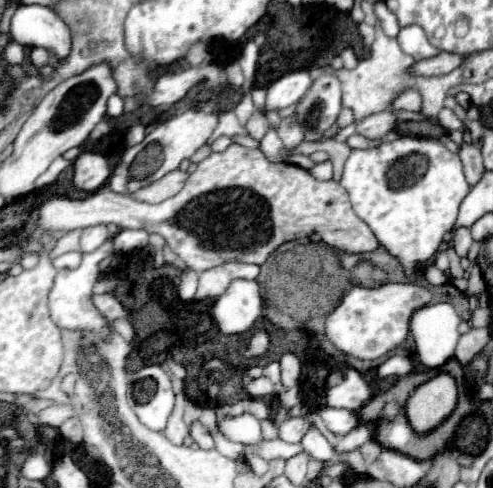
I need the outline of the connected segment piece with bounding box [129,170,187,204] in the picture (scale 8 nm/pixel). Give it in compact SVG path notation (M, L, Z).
M175 170L175 172L165 174L165 176L159 178L159 180L151 182L151 184L145 186L145 188L139 188L137 192L133 192L133 194L129 194L129 196L135 198L135 200L141 200L141 202L151 202L151 204L163 202L163 200L175 196L175 194L183 188L185 178L187 178L187 172Z

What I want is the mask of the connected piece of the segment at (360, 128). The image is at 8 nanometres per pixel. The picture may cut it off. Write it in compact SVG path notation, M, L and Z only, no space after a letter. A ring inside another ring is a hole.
M387 110L387 112L371 114L365 120L357 122L357 134L375 140L375 138L383 138L385 134L389 134L397 124L399 120L391 114L391 110Z

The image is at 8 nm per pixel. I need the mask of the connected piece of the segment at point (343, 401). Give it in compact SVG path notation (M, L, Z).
M349 368L349 372L345 374L339 386L333 386L327 390L327 404L333 408L359 410L369 398L371 398L369 384L353 368Z

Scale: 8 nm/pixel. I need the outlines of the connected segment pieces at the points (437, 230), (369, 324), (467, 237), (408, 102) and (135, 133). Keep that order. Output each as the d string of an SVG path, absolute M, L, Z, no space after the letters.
M399 136L391 142L383 142L375 148L353 148L339 184L349 192L355 214L367 222L379 242L393 254L407 274L417 272L427 260L431 260L445 236L455 228L457 210L461 200L469 192L469 184L463 174L463 164L455 152L451 152L439 138L419 138L419 136Z
M381 284L377 288L353 286L327 316L325 338L353 358L381 358L395 350L409 334L409 320L415 310L431 302L431 292L417 284Z
M457 228L455 232L455 252L463 258L467 256L471 244L473 244L473 236L471 236L471 230L469 228Z
M407 90L403 96L397 98L397 102L393 104L393 108L403 108L403 110L419 110L421 106L421 98L419 94L415 94L413 90Z
M141 124L131 126L131 128L127 130L127 134L125 134L125 142L127 142L127 146L135 146L135 144L139 144L139 142L143 142L143 138L145 138L145 126L141 126Z

